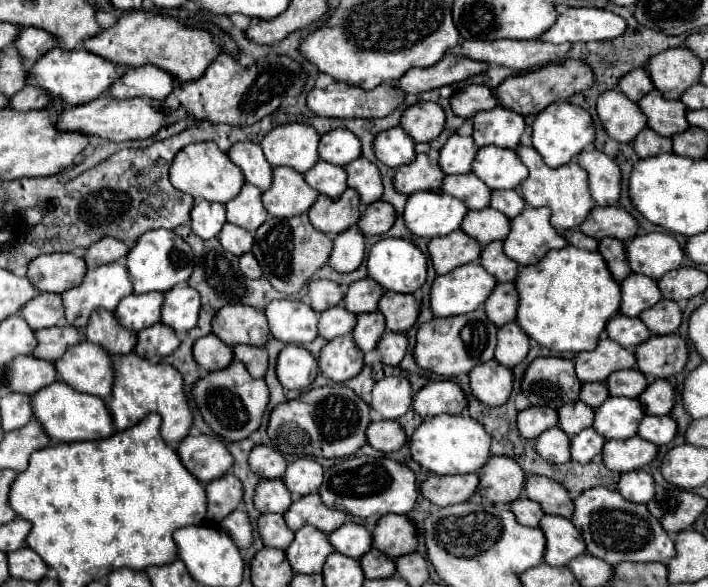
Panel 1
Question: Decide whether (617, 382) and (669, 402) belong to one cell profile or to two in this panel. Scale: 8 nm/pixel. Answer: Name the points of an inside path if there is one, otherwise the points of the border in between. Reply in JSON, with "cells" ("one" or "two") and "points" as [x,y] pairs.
{"cells":"two","points":[[638,398],[640,396],[640,393],[643,393],[647,389],[647,386],[650,384],[650,381]]}

